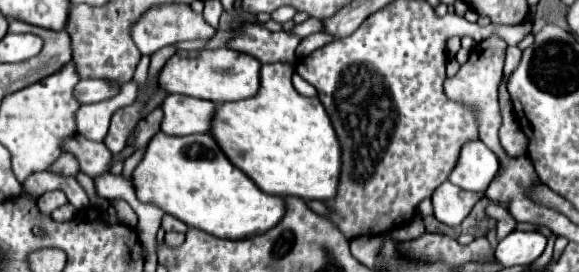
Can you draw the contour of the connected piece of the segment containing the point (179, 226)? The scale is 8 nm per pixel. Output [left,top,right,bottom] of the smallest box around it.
[162,214,188,232]

